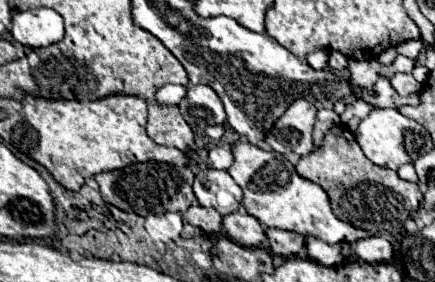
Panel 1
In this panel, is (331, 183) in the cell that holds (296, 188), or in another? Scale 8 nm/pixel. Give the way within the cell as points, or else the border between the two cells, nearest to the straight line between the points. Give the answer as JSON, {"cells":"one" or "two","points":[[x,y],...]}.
{"cells":"two","points":[[295,166],[297,174],[302,176],[302,179],[311,180],[311,182],[318,184],[318,187],[325,190],[335,216],[339,220],[345,221]]}

